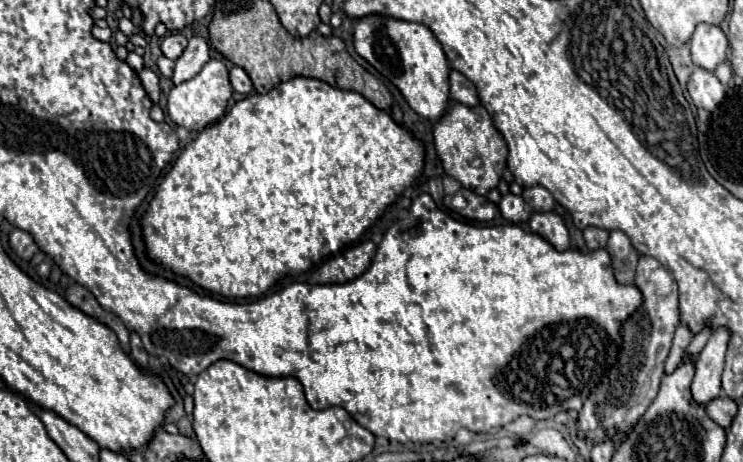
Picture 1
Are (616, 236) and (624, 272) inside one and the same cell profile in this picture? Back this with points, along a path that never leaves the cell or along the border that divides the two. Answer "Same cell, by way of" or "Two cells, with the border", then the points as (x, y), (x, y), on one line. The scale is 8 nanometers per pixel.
Same cell, by way of (616, 254)

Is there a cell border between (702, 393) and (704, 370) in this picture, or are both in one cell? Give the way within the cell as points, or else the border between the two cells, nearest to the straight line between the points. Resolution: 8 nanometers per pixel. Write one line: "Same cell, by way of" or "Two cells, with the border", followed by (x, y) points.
Same cell, by way of (706, 383)

